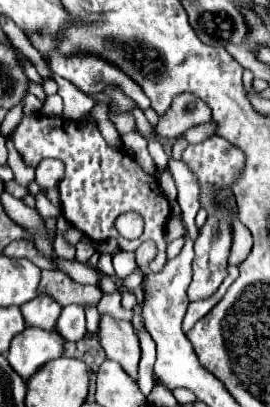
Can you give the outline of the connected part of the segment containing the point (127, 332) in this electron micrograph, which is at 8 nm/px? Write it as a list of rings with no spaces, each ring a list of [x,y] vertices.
[[[101,314],[99,320],[99,342],[109,360],[115,360],[123,366],[123,370],[137,378],[137,364],[141,358],[139,338],[127,320],[115,320],[109,314]]]

